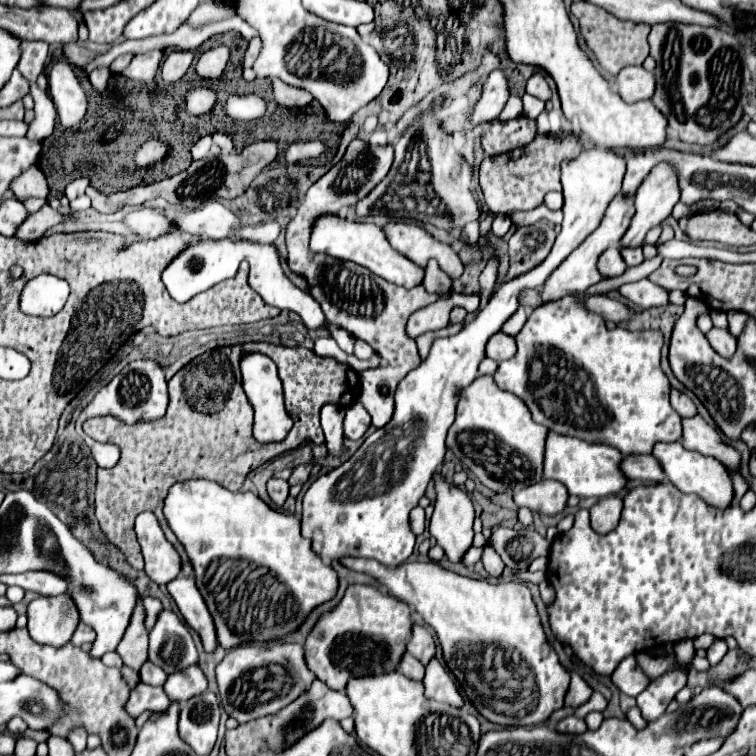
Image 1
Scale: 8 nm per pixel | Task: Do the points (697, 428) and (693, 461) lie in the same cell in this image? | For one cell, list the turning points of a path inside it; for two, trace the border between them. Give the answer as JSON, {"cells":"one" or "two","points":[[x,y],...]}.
{"cells":"two","points":[[681,442],[684,448],[700,452],[704,456],[711,456],[729,469]]}

